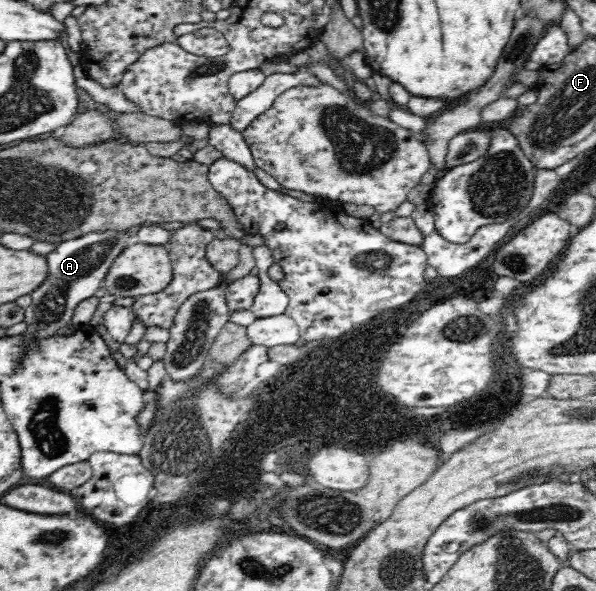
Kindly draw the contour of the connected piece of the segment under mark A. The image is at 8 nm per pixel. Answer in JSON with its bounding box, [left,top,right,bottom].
[24,226,138,340]

